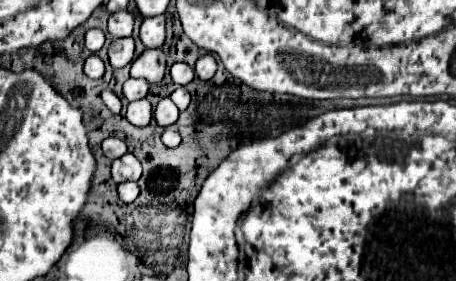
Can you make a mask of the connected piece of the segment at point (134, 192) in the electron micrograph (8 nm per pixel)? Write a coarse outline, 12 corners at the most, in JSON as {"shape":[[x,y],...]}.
{"shape":[[128,181],[118,185],[120,199],[132,203],[138,197],[138,183]]}

